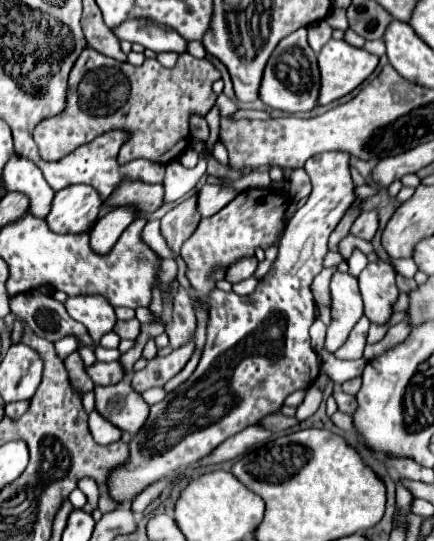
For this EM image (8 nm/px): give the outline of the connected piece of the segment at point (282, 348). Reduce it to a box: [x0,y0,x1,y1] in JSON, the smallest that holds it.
[108,151,354,501]

